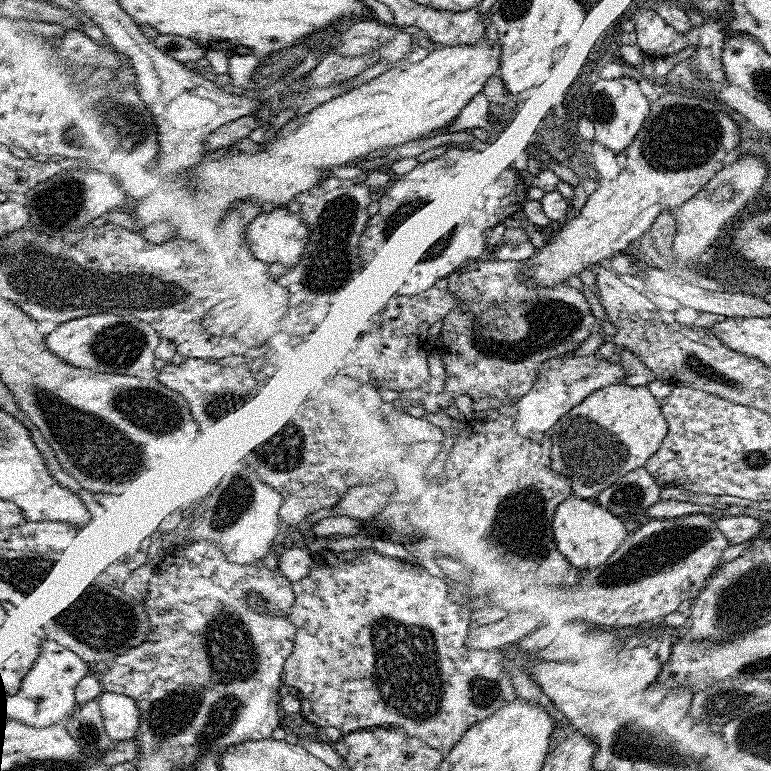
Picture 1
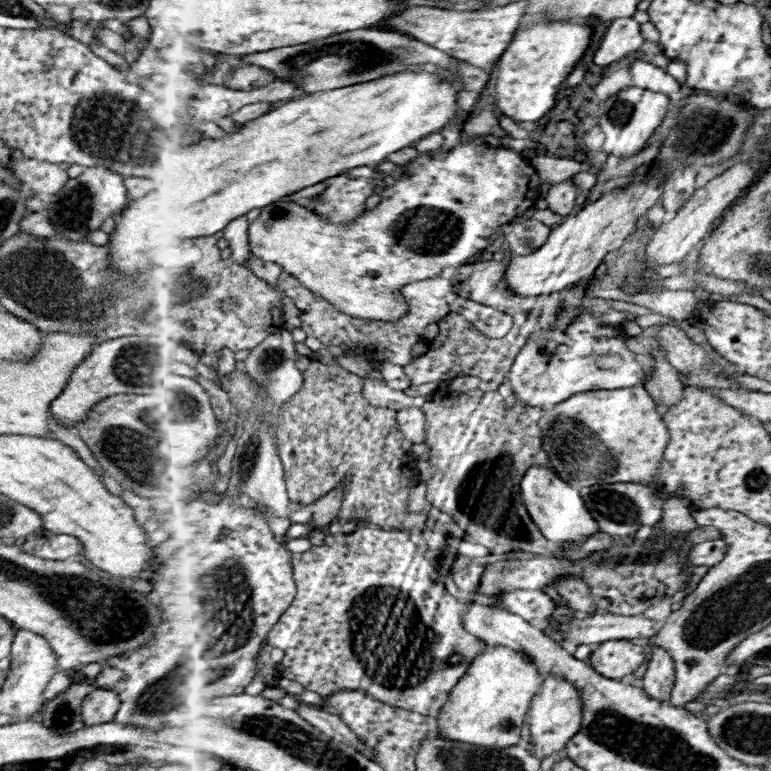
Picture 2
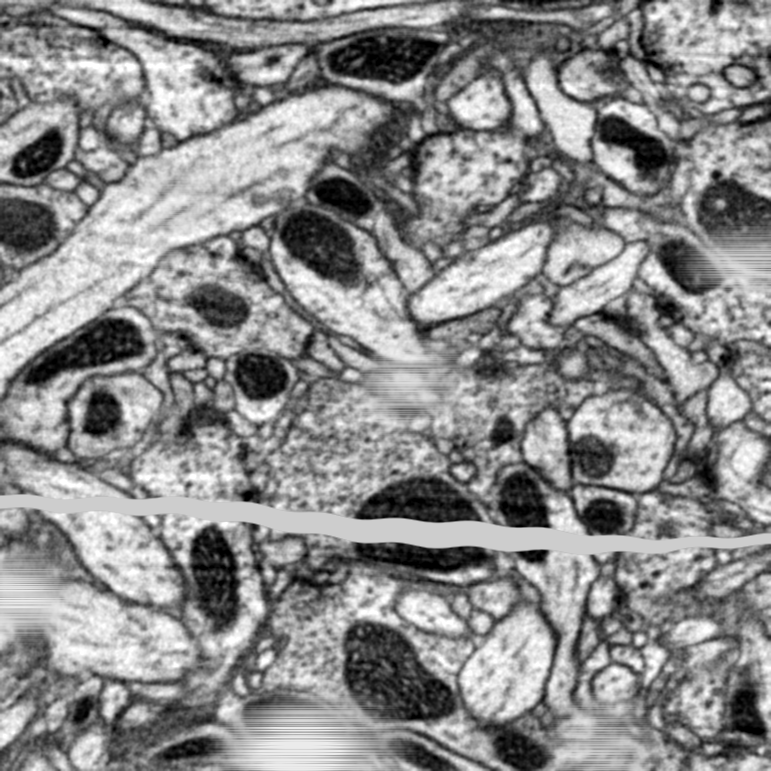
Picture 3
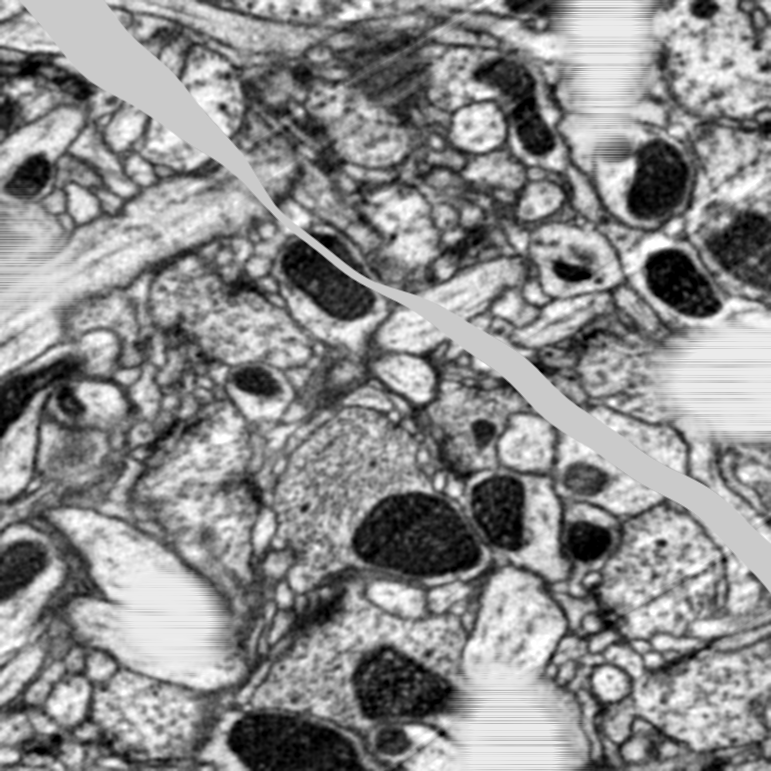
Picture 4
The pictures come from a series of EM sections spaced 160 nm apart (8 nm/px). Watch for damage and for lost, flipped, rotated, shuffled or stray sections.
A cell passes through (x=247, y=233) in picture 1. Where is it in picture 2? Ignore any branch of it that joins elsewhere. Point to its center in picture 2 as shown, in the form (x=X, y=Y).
(x=448, y=208)

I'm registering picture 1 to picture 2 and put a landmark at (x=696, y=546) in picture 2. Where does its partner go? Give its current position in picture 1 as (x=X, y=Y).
(x=703, y=531)

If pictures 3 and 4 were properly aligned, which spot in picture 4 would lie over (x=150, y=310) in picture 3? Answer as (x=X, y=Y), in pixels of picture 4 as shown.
(x=136, y=327)

